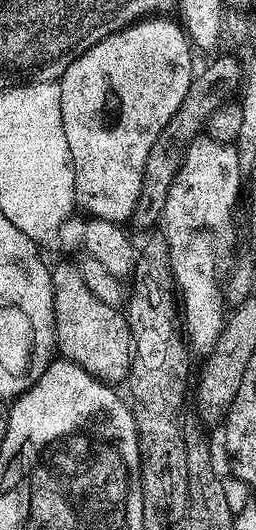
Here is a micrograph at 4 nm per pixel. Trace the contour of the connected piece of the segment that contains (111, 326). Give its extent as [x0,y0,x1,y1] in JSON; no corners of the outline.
[51,262,132,384]

